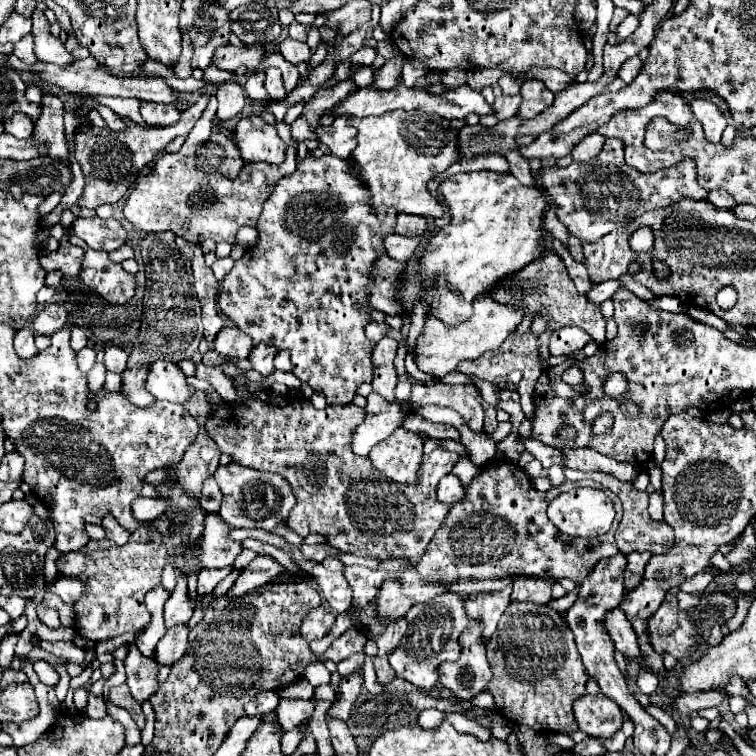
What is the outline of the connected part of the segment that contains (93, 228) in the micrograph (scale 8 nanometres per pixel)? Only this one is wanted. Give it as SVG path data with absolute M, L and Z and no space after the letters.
M99 216L79 218L71 222L71 234L85 240L93 250L117 250L127 242L127 232L117 224L117 220L101 220Z

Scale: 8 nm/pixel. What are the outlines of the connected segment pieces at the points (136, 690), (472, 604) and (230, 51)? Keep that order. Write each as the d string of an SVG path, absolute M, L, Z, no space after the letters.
M131 644L129 654L125 658L125 672L127 686L137 702L145 702L157 692L157 664L155 660L143 656L135 644Z
M509 584L509 586L505 586L499 592L481 592L475 598L465 602L465 610L469 612L469 616L483 620L483 636L485 638L489 638L495 632L501 614L509 606L511 588L513 586Z
M251 44L251 46L221 46L215 50L213 62L223 68L235 72L237 68L245 68L249 72L265 58L265 44Z

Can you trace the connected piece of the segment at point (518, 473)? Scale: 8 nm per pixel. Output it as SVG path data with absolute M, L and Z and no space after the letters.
M511 462L487 464L469 484L465 500L451 506L445 524L441 524L437 536L429 542L429 548L425 548L421 562L409 572L403 572L397 580L383 582L377 596L379 620L397 620L405 616L413 604L433 600L435 596L449 592L447 586L461 580L495 580L527 574L551 580L571 578L579 584L589 576L599 560L607 560L619 552L613 534L623 510L621 502L613 494L611 500L617 514L611 532L593 540L573 540L559 532L545 512L549 502L569 488L575 488L575 482L547 492L537 492L523 468Z

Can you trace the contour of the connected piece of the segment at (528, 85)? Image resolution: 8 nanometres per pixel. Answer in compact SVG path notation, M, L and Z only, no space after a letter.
M535 78L527 80L521 86L521 96L523 96L523 102L517 112L519 118L533 118L543 110L547 110L555 100L555 94L541 80L535 80Z

